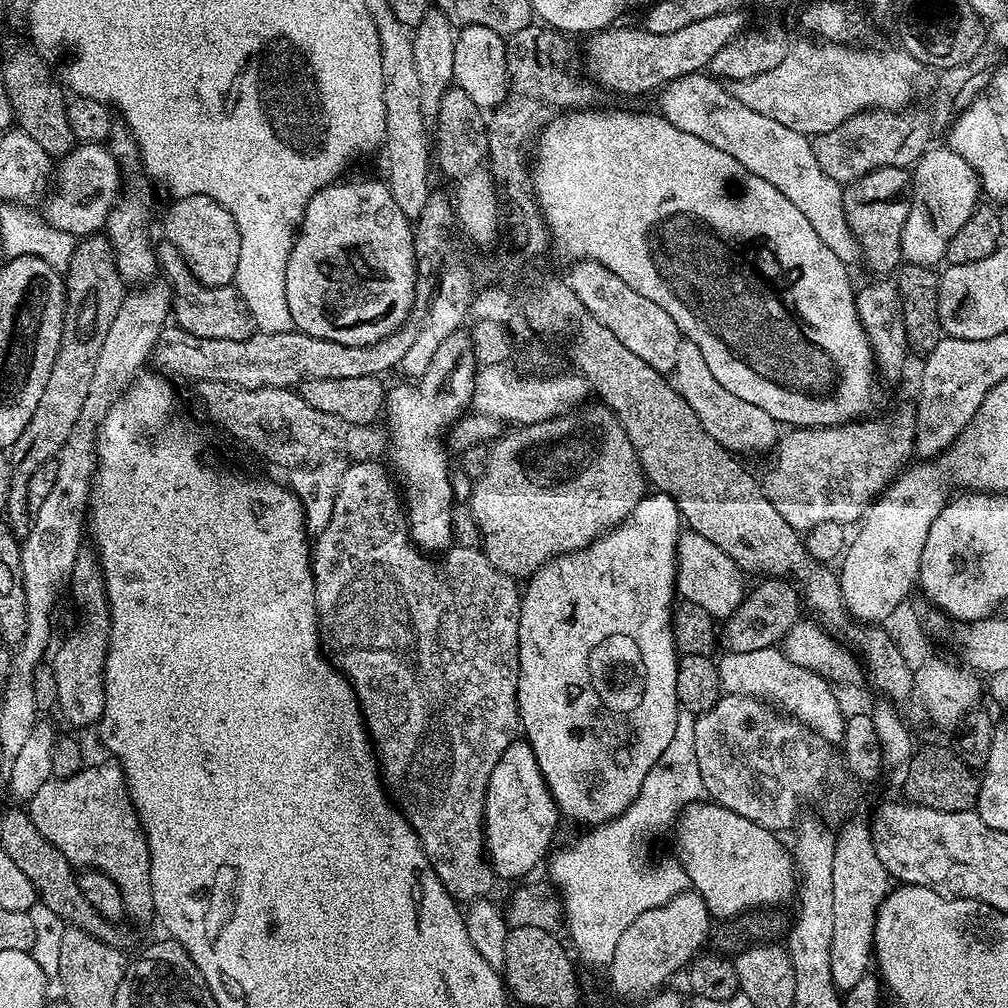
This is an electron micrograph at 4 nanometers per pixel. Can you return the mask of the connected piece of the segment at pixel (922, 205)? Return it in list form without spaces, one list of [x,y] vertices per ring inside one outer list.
[[[947,146],[936,147],[929,147],[928,151],[914,165],[914,171],[910,176],[908,217],[906,218],[906,226],[902,226],[903,259],[907,263],[930,269],[935,269],[936,263],[941,263],[945,259],[950,240],[954,238],[962,226],[966,225],[967,220],[974,214],[977,205],[982,200],[980,179],[976,177],[976,171],[968,165],[966,158],[962,158]]]

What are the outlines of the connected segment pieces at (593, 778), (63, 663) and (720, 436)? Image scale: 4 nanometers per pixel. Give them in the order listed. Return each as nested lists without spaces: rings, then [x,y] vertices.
[[[653,491],[645,494],[630,510],[630,514],[617,528],[612,528],[605,536],[599,536],[586,548],[579,548],[556,556],[546,562],[533,576],[527,577],[522,588],[520,602],[520,621],[518,622],[518,710],[520,711],[520,728],[523,739],[528,741],[534,750],[534,758],[538,758],[538,766],[542,770],[542,778],[554,798],[561,817],[577,820],[584,826],[607,824],[628,809],[638,798],[638,790],[642,790],[642,782],[646,782],[646,774],[662,758],[662,750],[670,746],[670,738],[674,738],[676,718],[682,709],[676,700],[676,662],[678,653],[674,634],[672,633],[672,614],[678,600],[676,591],[676,547],[680,541],[682,517],[674,498],[665,492]]]
[[[81,550],[74,558],[74,570],[70,577],[70,596],[76,603],[80,625],[64,640],[64,645],[51,657],[54,678],[58,682],[58,712],[61,712],[76,728],[99,725],[104,715],[104,659],[108,656],[108,595],[104,589],[104,575],[100,558],[92,550]]]
[[[681,339],[678,346],[678,358],[674,369],[674,387],[680,393],[682,399],[688,403],[690,410],[698,414],[698,422],[723,448],[733,454],[745,454],[744,452],[768,452],[775,449],[778,439],[778,425],[766,410],[753,406],[735,394],[730,394],[726,386],[714,378],[710,366],[706,366],[706,358],[702,358],[702,350],[694,346],[694,342]]]

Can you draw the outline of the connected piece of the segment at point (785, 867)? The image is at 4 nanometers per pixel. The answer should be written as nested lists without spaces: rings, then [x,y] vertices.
[[[697,802],[685,804],[674,825],[676,831],[676,852],[680,865],[686,870],[688,883],[699,892],[713,917],[731,918],[747,914],[753,910],[768,910],[773,906],[784,906],[788,899],[793,899],[798,888],[796,861],[789,849],[784,848],[777,833],[769,828],[755,824],[734,810],[715,802]]]

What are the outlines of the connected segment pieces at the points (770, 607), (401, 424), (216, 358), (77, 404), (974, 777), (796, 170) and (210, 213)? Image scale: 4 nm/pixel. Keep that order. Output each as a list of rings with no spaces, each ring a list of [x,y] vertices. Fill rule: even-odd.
[[[764,578],[756,589],[749,591],[738,610],[722,624],[722,648],[725,653],[746,654],[750,650],[775,648],[794,627],[801,623],[802,593],[787,578]]]
[[[463,331],[456,332],[434,354],[426,374],[422,374],[413,384],[413,388],[392,388],[386,392],[386,436],[390,441],[390,456],[392,452],[391,467],[396,467],[395,475],[400,475],[399,483],[402,485],[402,503],[408,517],[408,534],[412,543],[425,554],[443,554],[453,547],[453,507],[454,501],[451,492],[451,471],[448,466],[450,453],[445,444],[445,436],[449,428],[469,411],[474,386],[478,361],[472,346],[471,335]]]
[[[418,298],[412,303],[412,314],[398,330],[386,334],[376,344],[346,346],[314,338],[310,334],[291,332],[253,331],[244,340],[226,338],[198,338],[178,326],[165,326],[154,349],[154,364],[161,373],[172,376],[189,376],[193,382],[217,380],[234,388],[292,388],[314,378],[370,378],[383,377],[384,372],[399,369],[402,358],[418,338],[420,322],[426,318],[428,304]]]
[[[97,234],[85,236],[76,245],[74,258],[71,259],[64,277],[64,316],[62,337],[54,365],[46,378],[46,387],[38,400],[37,409],[30,417],[26,430],[18,442],[10,449],[12,477],[10,478],[10,494],[3,511],[8,515],[6,523],[17,537],[27,536],[32,526],[32,514],[27,505],[27,483],[34,470],[48,460],[55,459],[70,432],[77,424],[90,390],[91,379],[94,378],[95,363],[98,362],[99,351],[106,342],[107,331],[118,316],[118,310],[126,295],[126,285],[116,265],[116,254],[112,249],[112,241],[107,235]]]
[[[936,744],[930,745],[929,748],[917,747],[902,773],[903,799],[907,803],[926,806],[930,810],[973,811],[976,796],[980,793],[980,776],[970,766],[966,766],[951,747],[939,748]]]
[[[704,72],[686,74],[674,82],[665,84],[659,89],[659,96],[659,115],[666,117],[674,126],[678,126],[678,130],[686,130],[686,134],[694,134],[694,138],[702,138],[702,142],[710,142],[710,146],[718,146],[718,150],[730,154],[734,162],[742,162],[742,166],[746,166],[750,174],[758,174],[758,178],[770,182],[770,186],[786,194],[786,198],[790,198],[790,202],[794,202],[794,206],[798,206],[798,210],[806,214],[806,219],[810,221],[810,226],[814,226],[818,238],[822,238],[822,242],[826,242],[826,246],[830,246],[830,250],[838,254],[843,264],[852,266],[855,265],[855,260],[861,259],[860,241],[850,230],[848,215],[844,209],[844,188],[837,180],[830,178],[830,174],[826,174],[822,166],[818,166],[818,158],[814,158],[812,140],[809,137],[798,134],[794,130],[786,130],[786,126],[774,122],[774,118],[765,118],[755,110],[742,106],[742,102],[738,102],[738,98],[730,95],[727,87],[719,79]]]
[[[194,194],[181,196],[172,202],[164,218],[163,239],[176,247],[198,282],[211,288],[227,288],[235,281],[240,253],[240,231],[231,210],[214,202],[214,198],[206,194]]]

